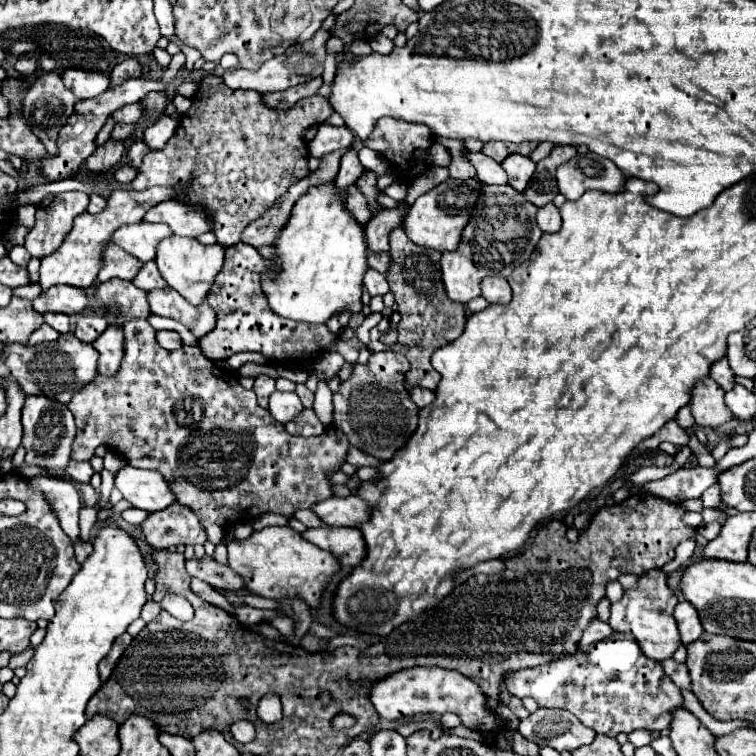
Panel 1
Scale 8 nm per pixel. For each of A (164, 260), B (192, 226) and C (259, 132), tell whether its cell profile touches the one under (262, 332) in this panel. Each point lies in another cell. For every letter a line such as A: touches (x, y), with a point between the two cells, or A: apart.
A: touches (215, 275)
B: apart
C: touches (232, 245)

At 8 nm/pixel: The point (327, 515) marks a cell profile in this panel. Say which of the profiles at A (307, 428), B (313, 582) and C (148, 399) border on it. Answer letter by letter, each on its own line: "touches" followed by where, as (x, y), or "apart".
A: apart
B: apart
C: touches (320, 501)

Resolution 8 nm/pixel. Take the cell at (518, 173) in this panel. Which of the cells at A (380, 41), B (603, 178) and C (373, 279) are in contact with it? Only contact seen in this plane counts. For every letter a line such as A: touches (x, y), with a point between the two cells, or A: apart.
A: apart
B: apart
C: apart

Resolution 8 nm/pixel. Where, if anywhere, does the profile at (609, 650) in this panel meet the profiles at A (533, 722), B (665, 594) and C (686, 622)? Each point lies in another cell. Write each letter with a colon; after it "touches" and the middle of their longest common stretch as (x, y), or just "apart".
A: touches (573, 716)
B: touches (638, 645)
C: apart

